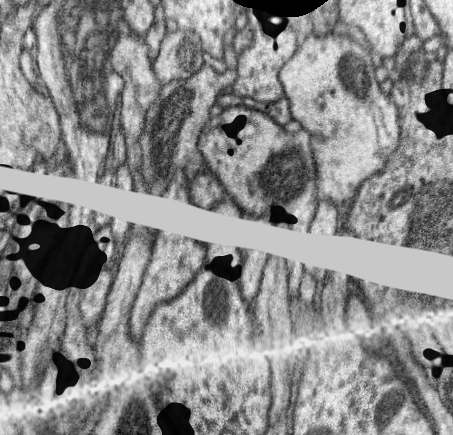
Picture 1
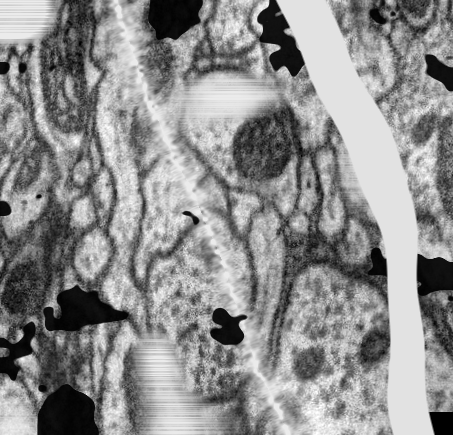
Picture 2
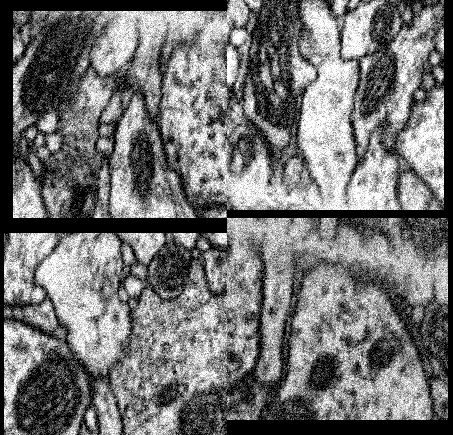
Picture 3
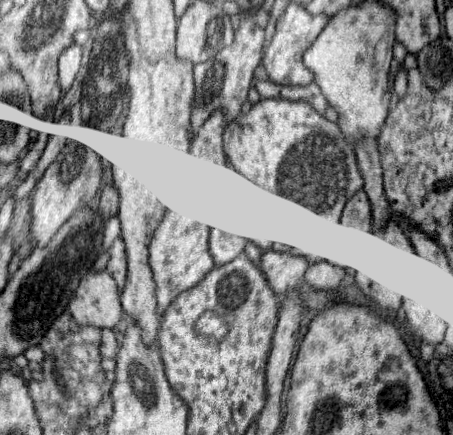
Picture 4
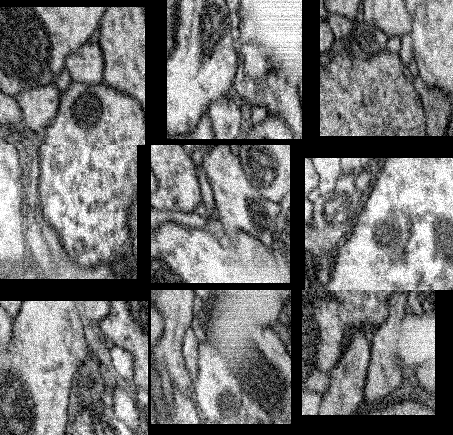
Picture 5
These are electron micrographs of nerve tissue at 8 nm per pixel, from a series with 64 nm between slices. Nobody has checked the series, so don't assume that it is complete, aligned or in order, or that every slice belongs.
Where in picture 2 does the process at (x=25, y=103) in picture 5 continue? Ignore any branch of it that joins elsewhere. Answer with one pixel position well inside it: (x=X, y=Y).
(x=244, y=206)

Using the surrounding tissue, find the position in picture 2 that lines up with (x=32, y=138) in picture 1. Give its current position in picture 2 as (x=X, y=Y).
(x=1, y=134)

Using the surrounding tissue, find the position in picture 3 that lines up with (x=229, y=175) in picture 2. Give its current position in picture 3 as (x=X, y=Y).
(x=10, y=424)

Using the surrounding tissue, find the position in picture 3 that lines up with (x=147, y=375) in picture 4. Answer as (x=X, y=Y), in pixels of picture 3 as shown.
(x=144, y=137)

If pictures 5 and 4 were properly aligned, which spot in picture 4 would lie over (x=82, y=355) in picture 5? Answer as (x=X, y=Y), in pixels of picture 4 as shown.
(x=111, y=53)

